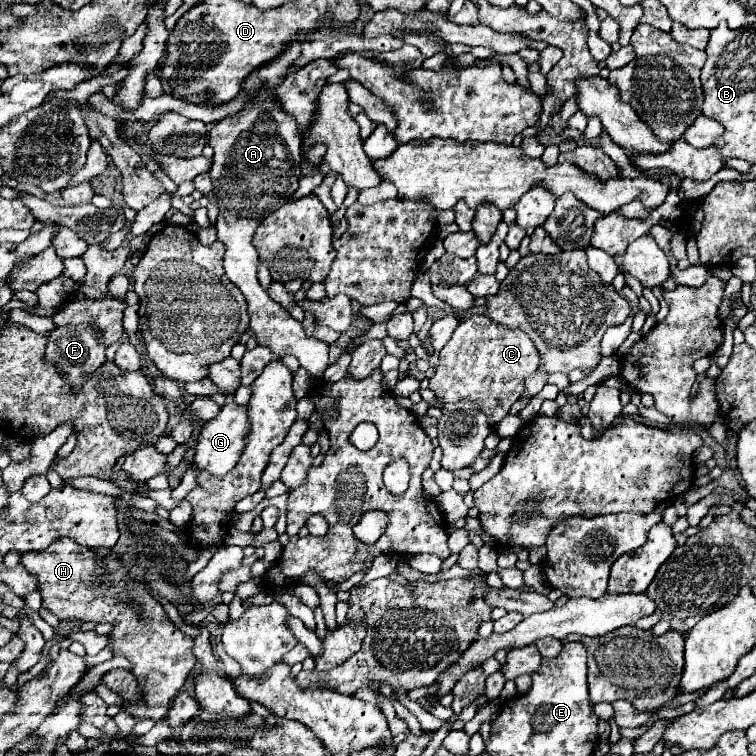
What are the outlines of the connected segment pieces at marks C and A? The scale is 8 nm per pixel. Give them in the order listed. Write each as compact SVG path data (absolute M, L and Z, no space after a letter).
M472 315L460 321L450 341L440 349L440 365L430 379L430 389L442 403L474 401L486 413L492 425L510 413L510 407L524 393L524 379L540 365L530 337L520 329L508 329L486 315Z
M292 43L288 51L284 51L284 55L254 71L242 85L242 89L254 91L246 107L234 117L222 119L210 129L208 143L214 149L214 157L212 167L208 171L212 179L212 191L208 193L208 199L220 209L214 227L218 233L218 241L226 245L226 277L246 297L250 329L256 335L258 345L268 347L280 357L294 355L300 365L308 369L312 377L316 377L328 365L328 343L322 343L314 337L306 337L302 325L290 315L290 311L282 309L268 297L256 277L258 253L252 245L252 237L256 227L260 225L260 219L264 219L264 215L270 215L272 211L278 211L286 201L290 201L300 179L302 137L296 131L296 121L286 115L272 97L272 91L280 85L282 75L288 71L288 67L298 55L300 43Z

